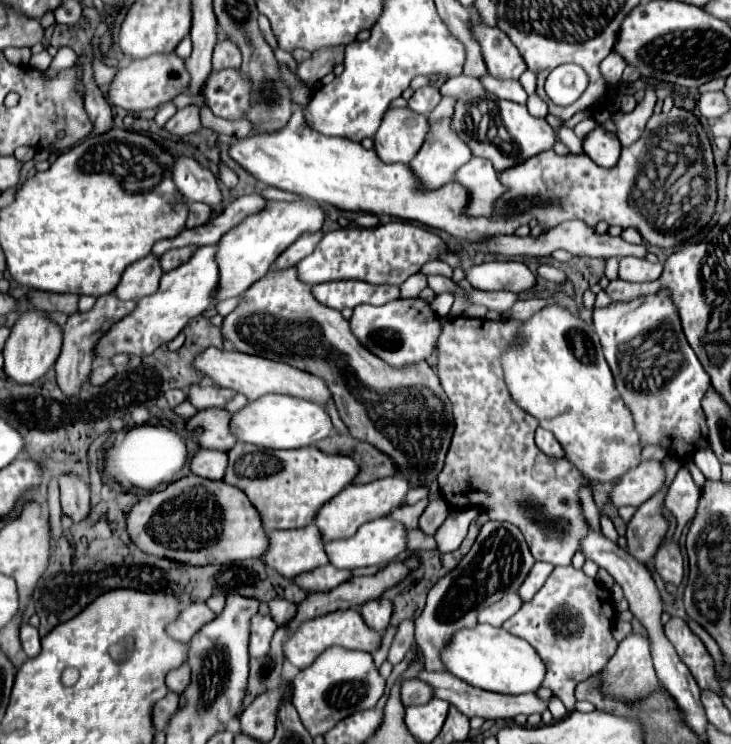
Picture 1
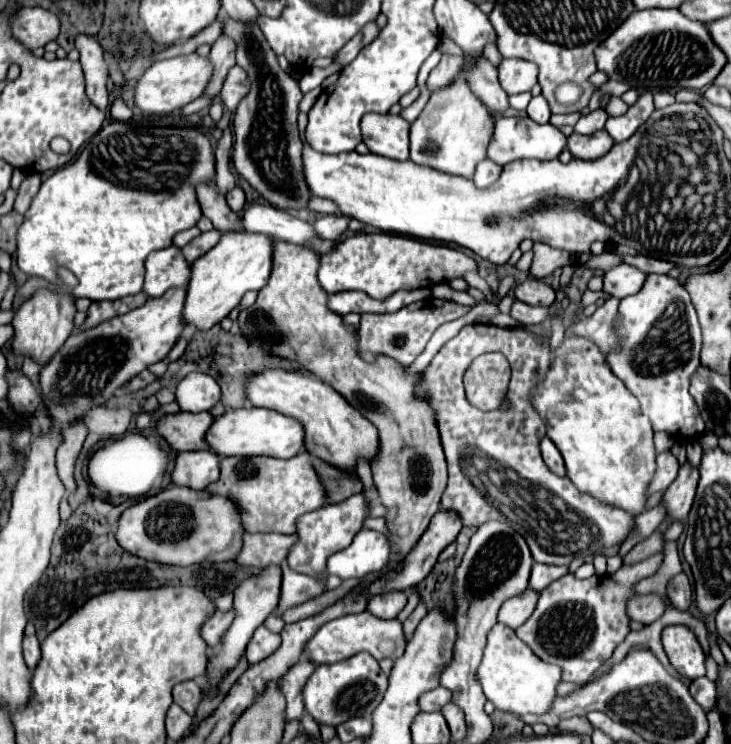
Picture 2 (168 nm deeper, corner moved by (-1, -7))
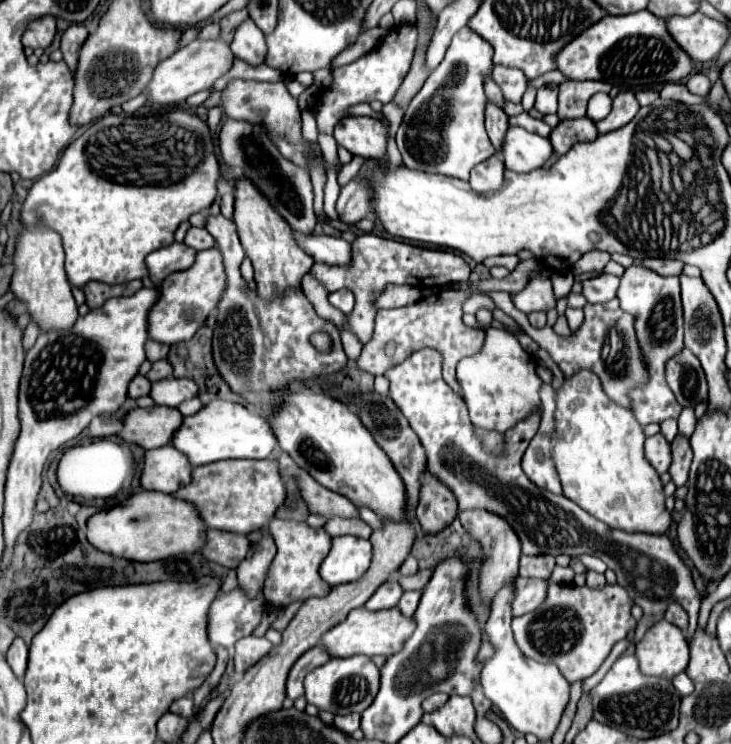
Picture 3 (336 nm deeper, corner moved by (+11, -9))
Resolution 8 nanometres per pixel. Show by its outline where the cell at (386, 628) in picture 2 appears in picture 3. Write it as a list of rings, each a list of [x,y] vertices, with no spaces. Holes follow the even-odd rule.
[[[360,607],[354,609],[342,623],[328,629],[326,635],[320,639],[320,645],[328,651],[330,657],[352,657],[352,655],[390,657],[396,653],[396,649],[402,647],[402,643],[412,635],[412,631],[414,631],[414,621],[404,617],[396,607],[384,611],[368,611]]]

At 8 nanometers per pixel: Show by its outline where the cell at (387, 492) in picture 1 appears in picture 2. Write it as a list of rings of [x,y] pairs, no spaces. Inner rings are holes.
[[[364,495],[350,497],[348,501],[342,501],[340,505],[324,505],[312,513],[304,513],[296,521],[298,541],[292,545],[292,549],[288,553],[288,567],[296,573],[324,579],[326,577],[326,559],[332,553],[342,551],[352,543],[354,535],[362,529],[364,519],[366,519]]]

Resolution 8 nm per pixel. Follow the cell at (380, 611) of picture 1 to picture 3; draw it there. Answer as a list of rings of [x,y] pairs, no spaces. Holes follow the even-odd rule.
[[[386,581],[380,589],[376,589],[376,593],[372,595],[372,599],[368,599],[368,603],[364,605],[368,611],[380,611],[380,609],[392,609],[396,607],[396,603],[402,597],[402,587],[396,581]]]

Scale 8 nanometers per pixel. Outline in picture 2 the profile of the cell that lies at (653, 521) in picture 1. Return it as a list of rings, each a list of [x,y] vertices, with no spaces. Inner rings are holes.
[[[686,461],[680,467],[680,473],[674,479],[674,483],[666,489],[664,499],[662,499],[666,503],[668,515],[672,515],[672,519],[686,521],[686,515],[688,515],[694,495],[696,495],[696,481],[698,481],[698,467],[694,467]]]

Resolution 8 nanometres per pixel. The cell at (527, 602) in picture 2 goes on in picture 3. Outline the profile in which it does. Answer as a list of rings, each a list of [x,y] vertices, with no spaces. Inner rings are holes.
[[[518,577],[516,587],[514,587],[514,599],[510,603],[512,615],[520,617],[524,613],[534,611],[546,597],[546,585],[548,585],[548,581],[542,581],[542,579]]]

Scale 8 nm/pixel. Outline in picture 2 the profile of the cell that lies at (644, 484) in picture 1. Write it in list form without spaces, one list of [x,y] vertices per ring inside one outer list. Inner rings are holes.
[[[664,451],[656,457],[656,475],[654,475],[654,481],[650,483],[650,495],[656,493],[656,491],[662,491],[662,489],[668,489],[668,485],[676,479],[678,475],[678,469],[680,469],[680,463],[678,459],[670,453],[670,451]]]

